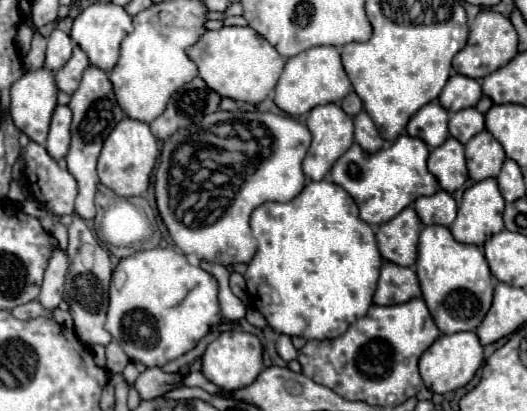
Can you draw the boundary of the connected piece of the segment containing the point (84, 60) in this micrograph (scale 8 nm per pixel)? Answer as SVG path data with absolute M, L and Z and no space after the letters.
M75 46L69 62L55 72L55 80L57 80L59 90L63 90L67 94L75 92L75 88L79 86L79 76L83 76L83 68L87 68L87 64L89 64L87 54L79 46Z

